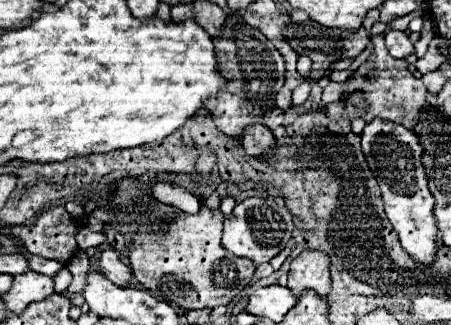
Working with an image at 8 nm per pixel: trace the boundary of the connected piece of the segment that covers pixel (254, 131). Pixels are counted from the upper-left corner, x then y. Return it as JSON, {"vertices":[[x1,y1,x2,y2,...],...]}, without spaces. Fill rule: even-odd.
{"vertices":[[256,124,256,126,250,126,244,136,242,136,242,146,246,150,248,156,254,156,254,158,264,158,266,154,270,154,276,146,276,138,272,134,272,130,268,130,266,126,262,124]]}

